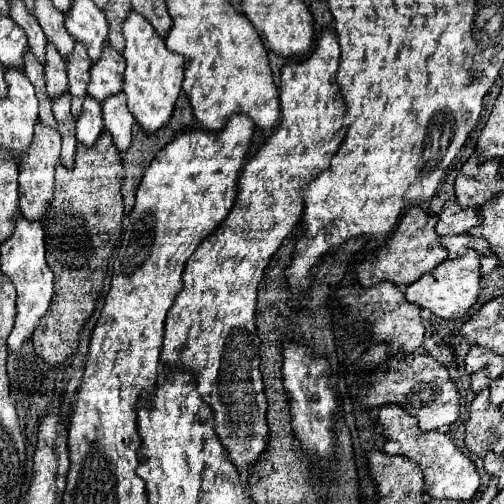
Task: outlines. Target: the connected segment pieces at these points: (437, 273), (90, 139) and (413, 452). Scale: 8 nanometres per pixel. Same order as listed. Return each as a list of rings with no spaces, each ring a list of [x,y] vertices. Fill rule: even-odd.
[[[468,250],[466,254],[454,258],[454,260],[444,260],[442,264],[436,266],[430,274],[424,274],[420,280],[414,284],[406,286],[404,294],[408,302],[414,302],[420,308],[428,308],[432,314],[454,320],[462,318],[476,302],[478,294],[482,288],[482,274],[480,274],[480,254],[476,250]]]
[[[86,96],[82,114],[76,120],[76,138],[84,146],[92,146],[96,138],[100,136],[104,124],[102,124],[102,104],[98,100],[92,100],[92,96]]]
[[[388,404],[382,406],[378,412],[378,424],[384,430],[384,436],[388,440],[394,440],[400,444],[400,454],[418,462],[424,476],[424,492],[430,494],[434,500],[460,500],[470,502],[480,486],[480,476],[476,472],[474,462],[464,456],[454,442],[444,432],[420,432],[418,420],[410,414],[406,414],[400,406]]]

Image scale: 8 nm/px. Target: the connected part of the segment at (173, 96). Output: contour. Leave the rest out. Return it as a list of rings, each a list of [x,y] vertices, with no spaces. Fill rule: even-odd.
[[[134,10],[124,20],[122,30],[126,38],[126,48],[122,56],[126,60],[124,92],[128,96],[128,108],[146,132],[156,132],[168,122],[180,96],[184,78],[184,56],[170,52],[164,44],[164,38],[152,28],[152,24],[144,16]]]

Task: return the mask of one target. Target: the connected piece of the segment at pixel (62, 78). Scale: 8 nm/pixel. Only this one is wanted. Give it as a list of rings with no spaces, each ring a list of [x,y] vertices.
[[[46,44],[46,62],[44,62],[44,78],[46,78],[46,90],[50,98],[56,98],[58,94],[64,94],[68,90],[68,78],[66,78],[66,62],[56,52],[54,44]]]

